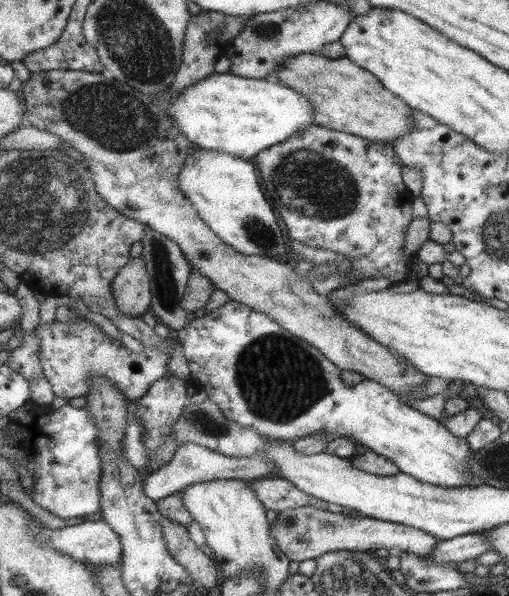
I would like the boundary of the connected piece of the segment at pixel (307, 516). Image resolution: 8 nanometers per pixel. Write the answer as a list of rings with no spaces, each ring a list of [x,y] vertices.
[[[314,506],[295,507],[278,512],[274,521],[269,524],[269,534],[290,561],[298,562],[304,559],[315,559],[329,551],[342,550],[354,554],[372,552],[375,549],[398,549],[400,552],[423,557],[433,550],[438,541],[434,536],[415,527],[360,515],[350,516],[346,512],[332,513]]]

